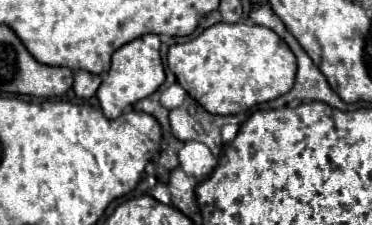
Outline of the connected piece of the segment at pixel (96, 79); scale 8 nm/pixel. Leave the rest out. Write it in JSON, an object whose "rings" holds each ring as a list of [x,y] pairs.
{"rings":[[[76,71],[74,91],[80,99],[90,99],[96,93],[96,89],[100,87],[100,81],[102,81],[100,75],[94,75],[94,73],[88,73],[88,71]]]}

